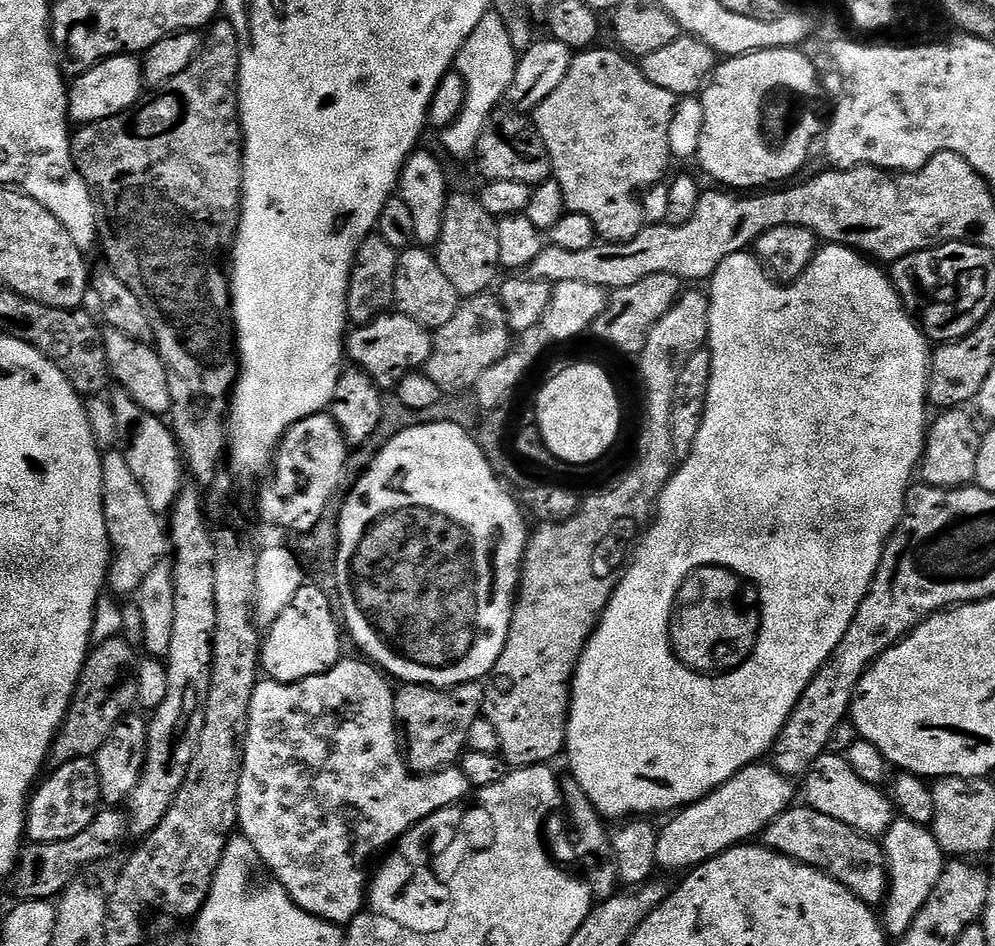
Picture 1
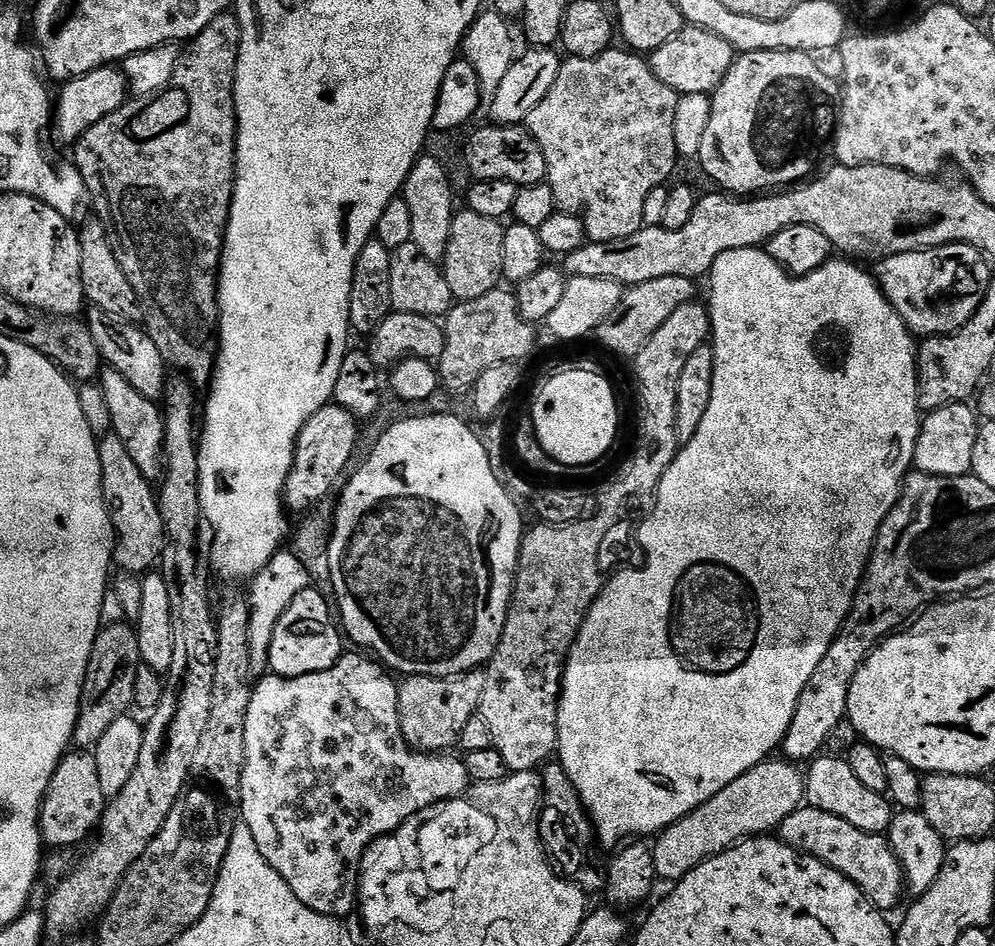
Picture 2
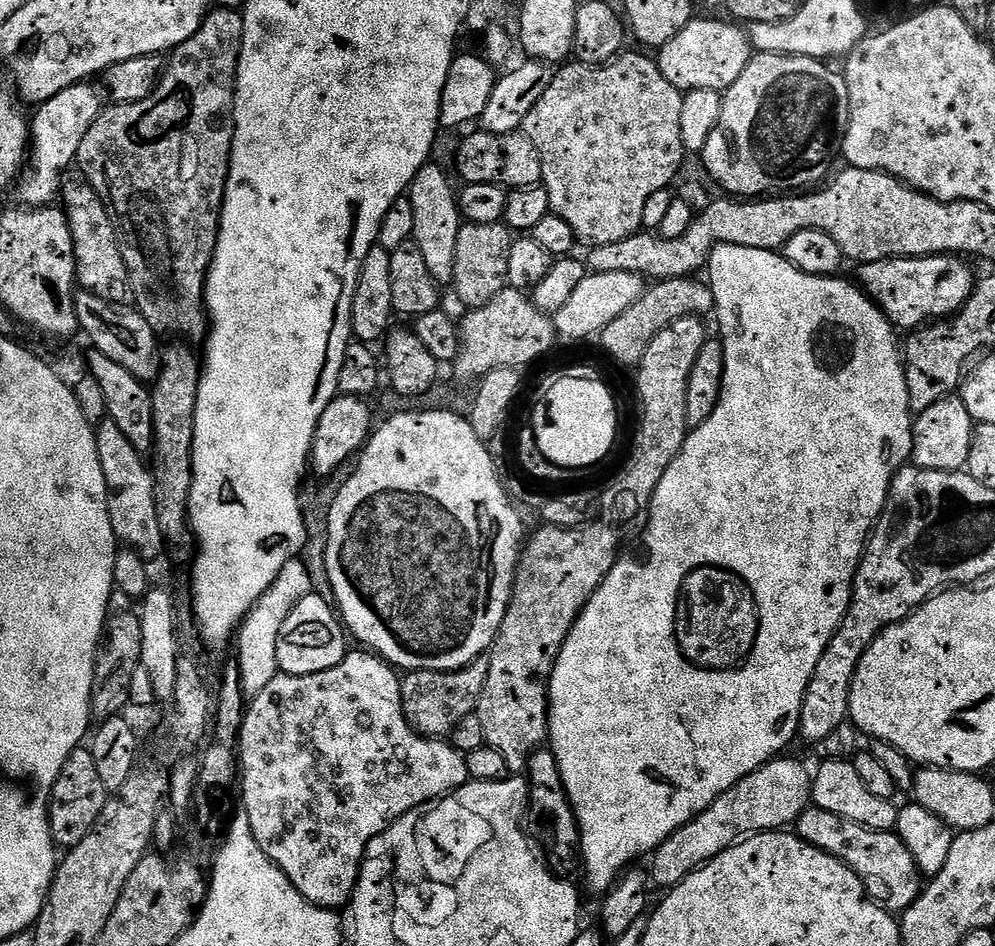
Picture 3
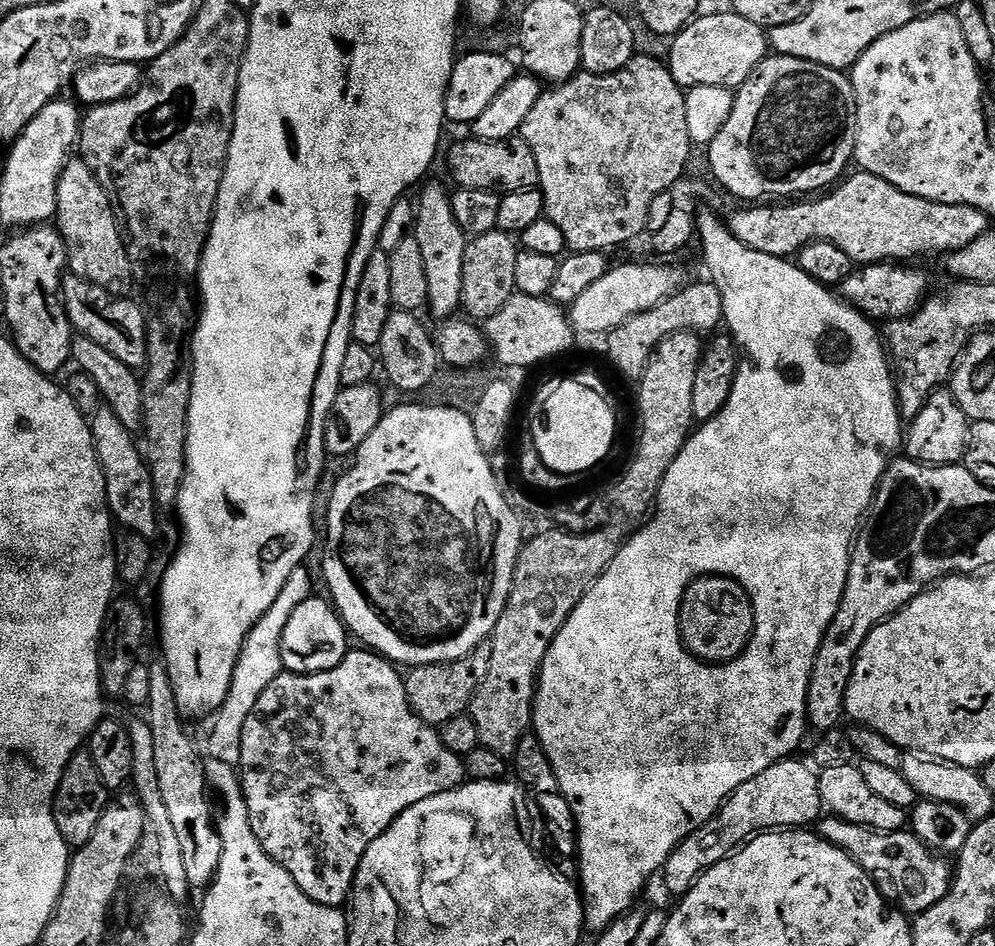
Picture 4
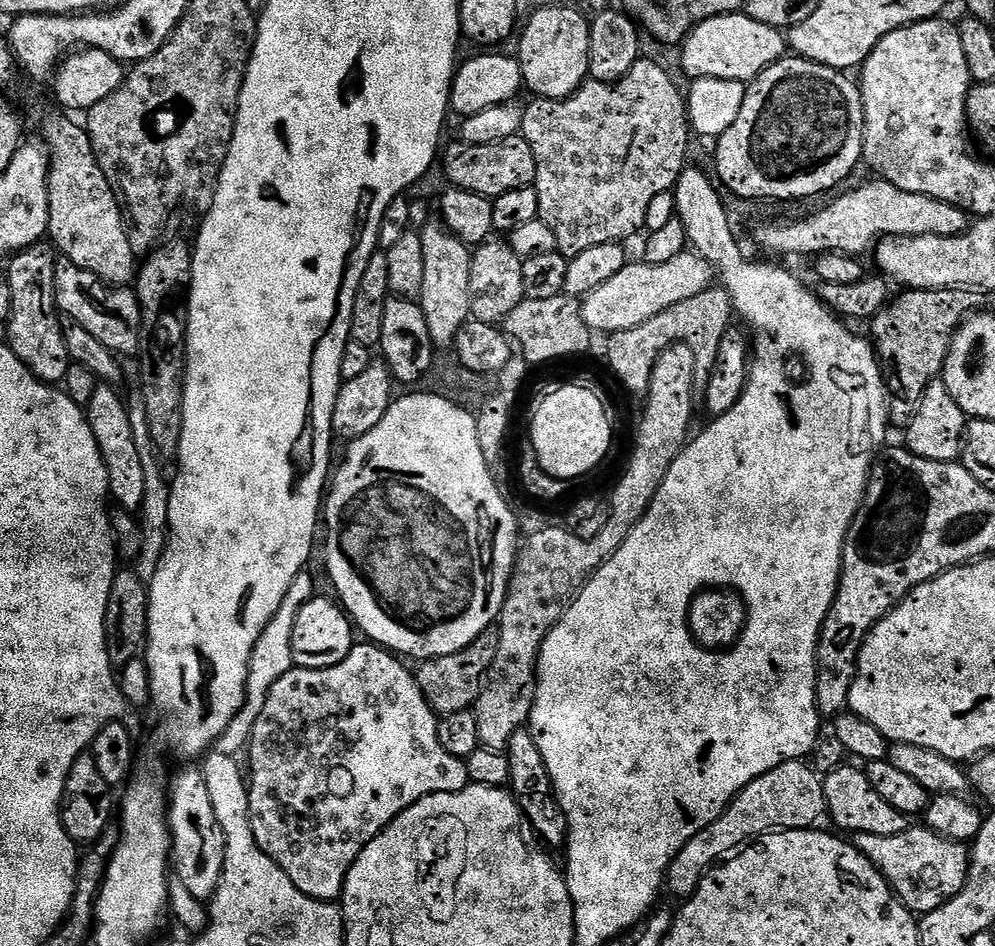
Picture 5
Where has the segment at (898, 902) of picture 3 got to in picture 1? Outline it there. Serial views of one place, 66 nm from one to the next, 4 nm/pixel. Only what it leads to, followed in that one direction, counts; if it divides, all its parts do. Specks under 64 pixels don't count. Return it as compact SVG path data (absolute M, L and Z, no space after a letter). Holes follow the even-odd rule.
M793 806L787 808L770 826L766 826L762 833L763 847L774 850L783 856L789 856L791 860L797 860L799 864L808 864L825 872L830 878L834 878L846 890L850 890L858 899L869 906L883 905L884 897L888 895L888 865L884 858L883 847L873 837L863 836L858 830L846 826L846 822L838 822L838 818L830 818L830 814L822 814L818 810L807 806Z

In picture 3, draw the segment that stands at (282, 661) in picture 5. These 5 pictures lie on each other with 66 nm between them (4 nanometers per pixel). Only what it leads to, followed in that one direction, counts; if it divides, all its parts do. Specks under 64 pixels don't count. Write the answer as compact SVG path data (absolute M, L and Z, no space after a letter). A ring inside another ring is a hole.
M297 558L286 562L282 574L274 578L270 590L262 594L262 598L248 612L248 617L238 629L235 637L240 657L240 684L244 688L245 697L257 696L280 672L278 666L278 634L282 634L282 626L286 626L286 618L290 618L290 610L302 602L302 598L313 595L310 582L310 570L306 570L303 559Z

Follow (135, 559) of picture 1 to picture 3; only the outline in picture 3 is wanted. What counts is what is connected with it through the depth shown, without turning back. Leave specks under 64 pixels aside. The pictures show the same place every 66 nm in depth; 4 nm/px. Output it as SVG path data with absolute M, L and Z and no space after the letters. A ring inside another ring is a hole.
M103 419L96 428L96 445L98 446L98 462L102 462L102 474L106 474L106 490L108 491L108 509L110 510L110 526L114 526L117 541L125 548L131 548L145 561L165 551L162 530L158 526L158 509L154 507L154 478L151 467L145 457L122 434L118 426L110 419Z

